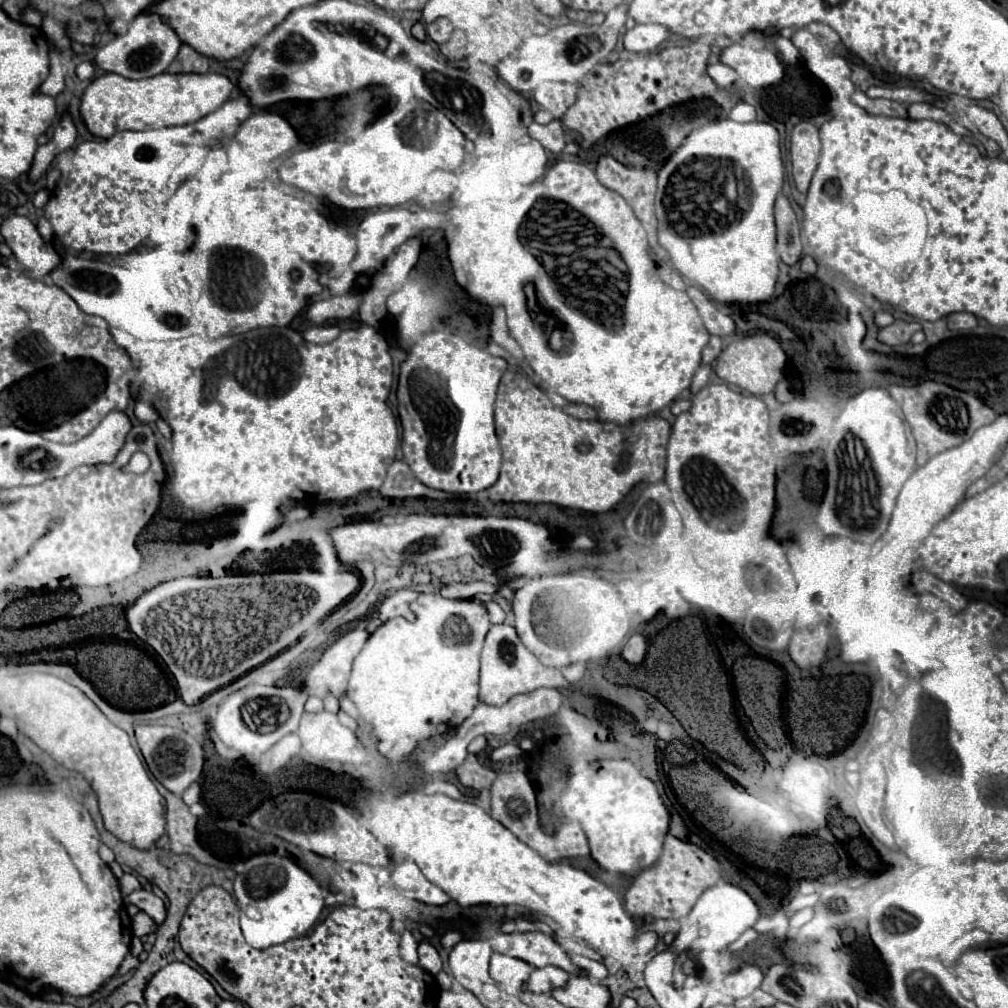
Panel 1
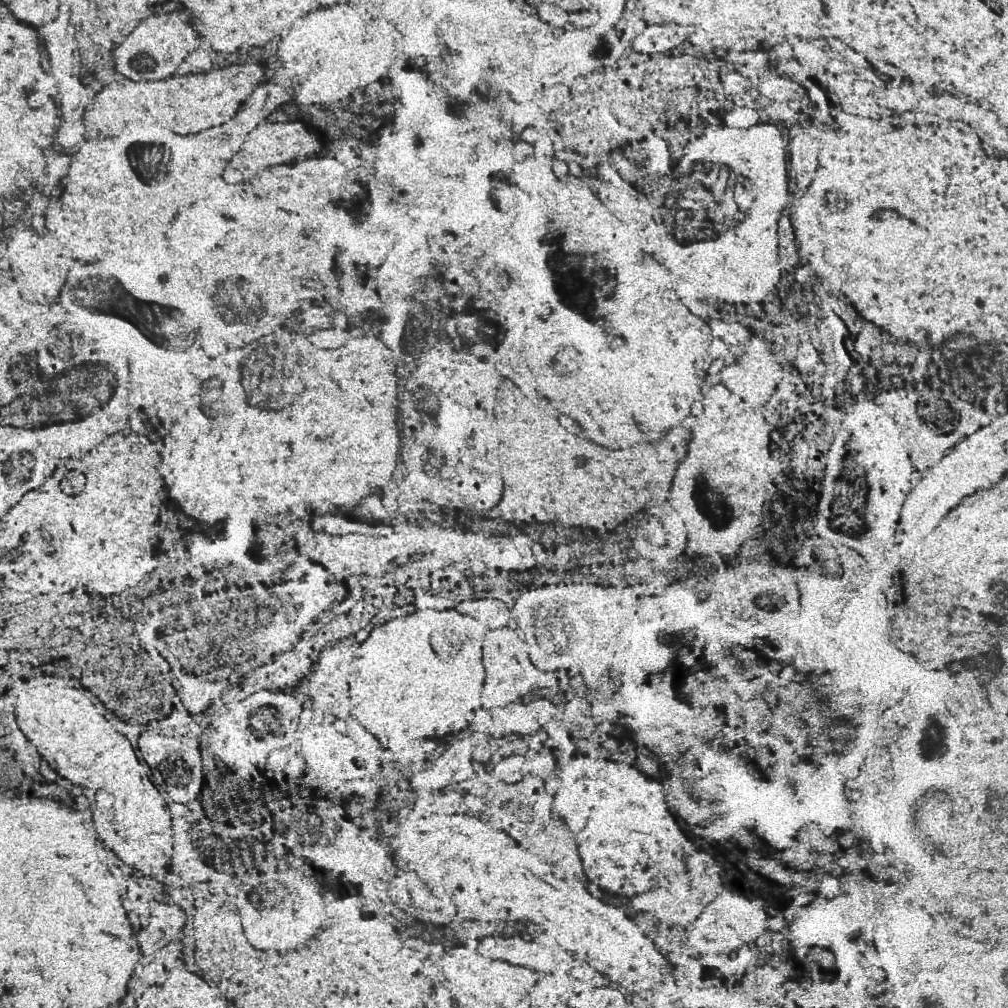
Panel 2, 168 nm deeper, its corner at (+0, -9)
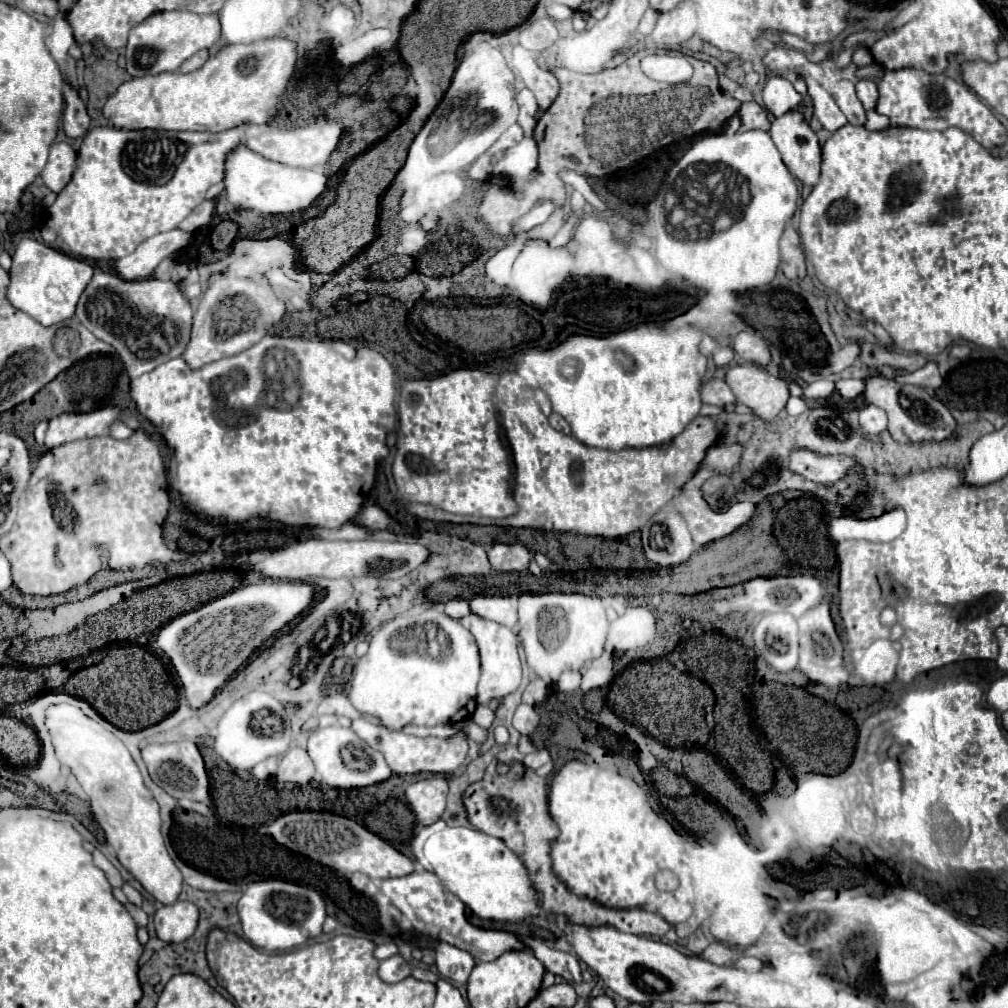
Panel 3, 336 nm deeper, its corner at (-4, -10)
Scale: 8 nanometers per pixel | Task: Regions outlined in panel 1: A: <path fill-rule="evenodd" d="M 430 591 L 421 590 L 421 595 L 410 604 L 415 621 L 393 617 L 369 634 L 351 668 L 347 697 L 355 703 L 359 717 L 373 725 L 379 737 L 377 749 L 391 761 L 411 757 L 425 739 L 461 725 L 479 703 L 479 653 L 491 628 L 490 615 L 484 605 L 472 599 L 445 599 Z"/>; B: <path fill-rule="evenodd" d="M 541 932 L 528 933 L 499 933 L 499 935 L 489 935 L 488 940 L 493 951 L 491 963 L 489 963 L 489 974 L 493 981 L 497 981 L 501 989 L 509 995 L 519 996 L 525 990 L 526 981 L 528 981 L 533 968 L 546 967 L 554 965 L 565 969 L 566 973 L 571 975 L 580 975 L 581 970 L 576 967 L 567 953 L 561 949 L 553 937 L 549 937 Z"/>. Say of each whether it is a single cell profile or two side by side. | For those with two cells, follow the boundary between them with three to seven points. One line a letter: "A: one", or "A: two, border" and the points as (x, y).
A: one
B: two, border (497, 953), (502, 952), (520, 958), (533, 967)

